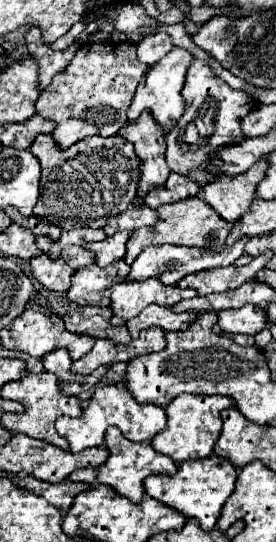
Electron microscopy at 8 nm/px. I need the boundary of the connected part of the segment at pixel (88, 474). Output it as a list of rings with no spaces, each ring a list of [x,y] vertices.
[[[109,427],[105,431],[105,447],[109,451],[109,459],[101,467],[73,471],[67,479],[89,483],[89,485],[95,485],[95,481],[97,481],[101,485],[109,485],[115,493],[127,497],[131,503],[139,503],[143,499],[143,479],[147,475],[153,475],[153,473],[169,473],[171,475],[177,471],[177,465],[173,463],[171,457],[157,453],[149,443],[133,443],[133,441],[125,439],[117,427]]]

